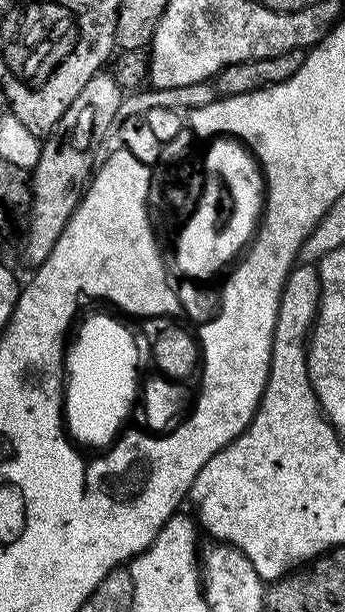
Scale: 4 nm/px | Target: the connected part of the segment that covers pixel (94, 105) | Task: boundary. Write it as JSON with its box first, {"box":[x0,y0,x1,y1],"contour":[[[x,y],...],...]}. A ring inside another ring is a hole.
{"box":[24,71,122,267],"contour":[[[108,71],[95,73],[90,83],[82,87],[78,99],[66,107],[66,115],[62,115],[55,129],[41,144],[38,163],[30,170],[32,207],[28,210],[28,230],[24,233],[24,261],[31,267],[39,267],[48,258],[50,251],[54,251],[58,235],[62,235],[66,223],[80,205],[80,199],[97,164],[96,153],[92,148],[103,139],[112,121],[117,120],[121,100],[122,90],[115,76]]]}

